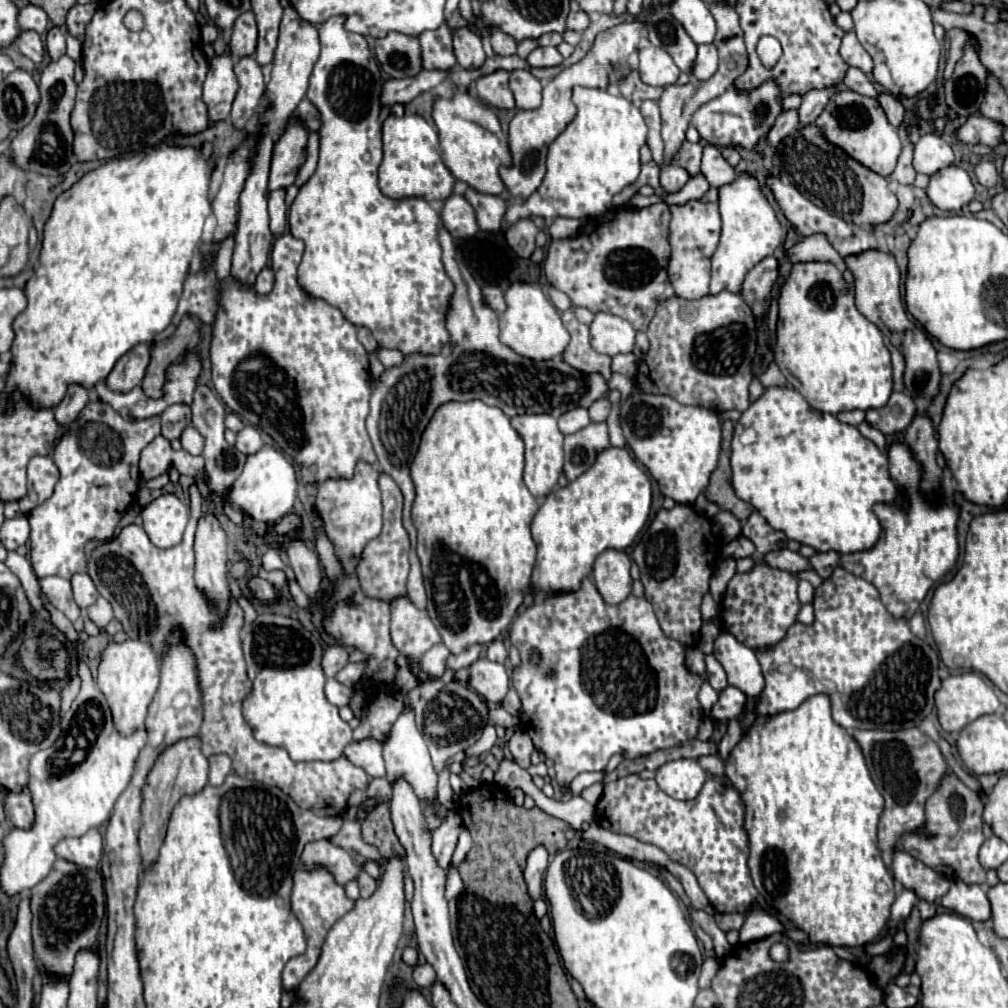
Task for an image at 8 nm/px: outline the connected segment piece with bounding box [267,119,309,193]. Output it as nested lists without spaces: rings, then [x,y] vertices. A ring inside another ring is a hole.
[[[293,119],[293,123],[285,129],[281,139],[275,143],[267,193],[293,185],[295,173],[305,161],[307,135],[309,131],[305,129],[305,125]]]

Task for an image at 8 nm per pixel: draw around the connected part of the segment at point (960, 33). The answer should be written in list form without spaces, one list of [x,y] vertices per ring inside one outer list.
[[[949,29],[947,37],[951,41],[951,49],[949,49],[949,57],[945,61],[945,69],[943,69],[943,83],[953,75],[953,67],[961,59],[961,55],[965,51],[965,43],[967,43],[967,33],[963,29]]]

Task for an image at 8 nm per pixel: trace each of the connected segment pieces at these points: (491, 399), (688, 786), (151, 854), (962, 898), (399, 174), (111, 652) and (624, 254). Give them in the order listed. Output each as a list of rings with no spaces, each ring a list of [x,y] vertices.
[[[445,227],[439,229],[439,243],[443,249],[443,265],[445,265],[445,273],[449,275],[449,279],[455,285],[453,297],[451,297],[451,307],[449,307],[449,317],[447,317],[447,329],[449,329],[449,343],[443,345],[441,353],[437,355],[421,355],[421,353],[413,353],[413,355],[405,355],[401,365],[389,367],[381,373],[381,377],[375,381],[373,385],[373,393],[371,393],[371,411],[369,417],[365,419],[365,427],[369,433],[369,439],[373,443],[375,455],[377,455],[377,463],[379,469],[383,473],[387,473],[401,489],[405,503],[403,503],[403,525],[409,531],[411,537],[411,551],[409,551],[409,561],[411,561],[411,571],[409,571],[409,581],[407,581],[407,597],[413,601],[413,605],[417,605],[419,609],[425,609],[427,605],[427,595],[425,595],[425,587],[423,587],[423,573],[421,573],[421,565],[419,565],[419,557],[415,553],[415,543],[417,543],[417,531],[411,523],[411,505],[415,499],[415,487],[413,481],[409,477],[409,467],[411,461],[417,453],[419,447],[419,439],[423,429],[427,427],[429,419],[433,417],[433,413],[437,411],[439,405],[455,399],[455,401],[471,401],[471,399],[481,399],[487,405],[495,405],[499,409],[503,409],[505,415],[513,417],[513,415],[523,415],[523,413],[549,413],[553,417],[561,417],[563,413],[575,409],[575,407],[589,407],[593,401],[601,399],[607,395],[609,385],[607,379],[601,377],[599,373],[581,373],[577,369],[573,369],[571,365],[567,365],[561,357],[553,357],[549,361],[533,361],[533,359],[525,359],[521,355],[517,355],[515,351],[511,351],[507,345],[503,345],[499,341],[499,321],[497,321],[497,313],[493,309],[489,309],[483,303],[483,295],[479,285],[475,283],[475,279],[471,277],[471,273],[467,271],[467,267],[461,267],[455,259],[455,245],[451,235],[447,233]]]
[[[675,759],[657,769],[655,779],[669,797],[695,799],[707,779],[707,773],[695,759]]]
[[[197,737],[175,743],[173,747],[165,749],[159,755],[159,759],[155,761],[151,773],[147,775],[145,787],[143,787],[143,805],[141,805],[143,825],[139,831],[139,847],[141,847],[141,859],[143,859],[145,867],[157,859],[173,807],[177,805],[177,801],[183,795],[193,795],[193,793],[201,791],[207,785],[207,773],[209,773],[209,763],[207,763],[207,757],[199,749]]]
[[[953,881],[951,889],[939,901],[941,907],[951,909],[971,921],[987,921],[991,917],[991,905],[981,885],[967,885],[963,881]]]
[[[389,115],[385,119],[385,123],[383,123],[383,161],[379,165],[379,189],[387,197],[391,197],[391,199],[425,197],[427,201],[433,201],[433,199],[447,199],[453,193],[455,177],[443,165],[439,153],[435,151],[435,147],[431,145],[427,135],[437,135],[437,133],[421,115],[403,115],[403,117]]]
[[[127,639],[123,643],[109,643],[103,651],[103,659],[99,665],[97,685],[103,691],[107,705],[113,715],[113,723],[117,725],[121,735],[135,733],[143,727],[147,717],[147,707],[153,701],[153,695],[159,687],[159,661],[149,643]]]
[[[665,201],[643,209],[631,207],[613,207],[597,219],[591,219],[583,225],[577,237],[551,241],[547,249],[547,257],[543,263],[547,281],[559,291],[567,293],[575,307],[587,307],[593,313],[613,313],[627,319],[637,331],[645,331],[655,315],[655,307],[659,301],[669,299],[673,287],[667,279],[667,261],[669,261],[669,221],[671,207]]]

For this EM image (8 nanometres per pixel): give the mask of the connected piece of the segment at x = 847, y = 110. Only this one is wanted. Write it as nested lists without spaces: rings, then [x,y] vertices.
[[[843,89],[837,95],[831,97],[825,111],[815,121],[819,127],[823,127],[823,135],[827,141],[841,147],[845,153],[849,153],[853,159],[861,161],[865,167],[873,169],[875,173],[887,177],[893,173],[899,153],[901,153],[901,139],[895,131],[895,127],[889,125],[885,111],[875,99],[863,97],[851,89]]]

